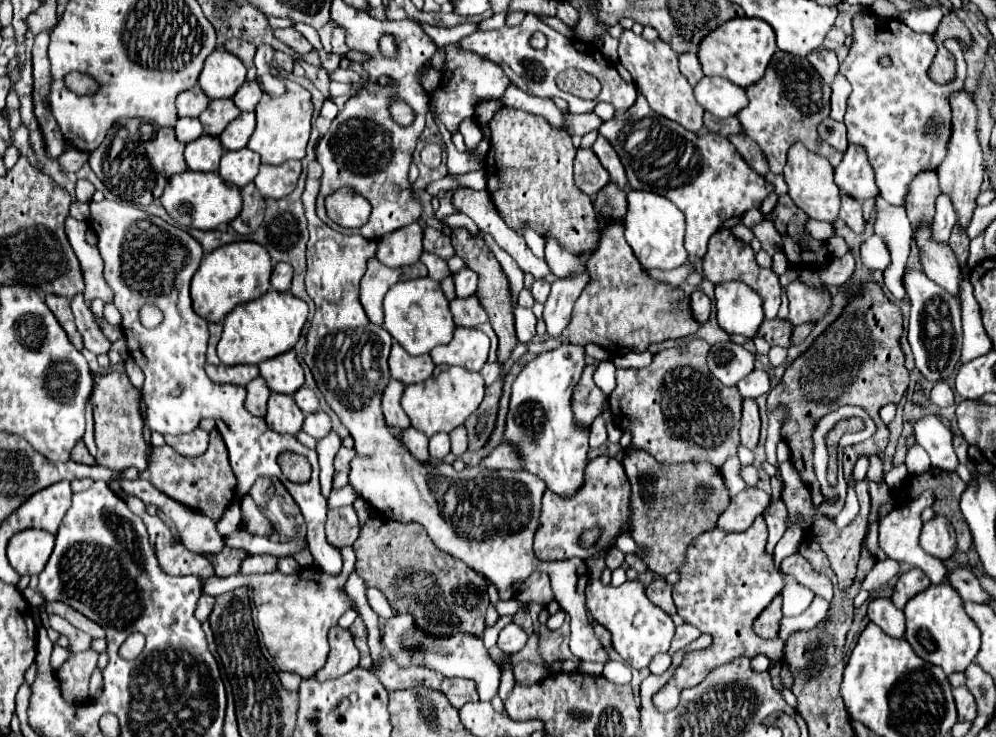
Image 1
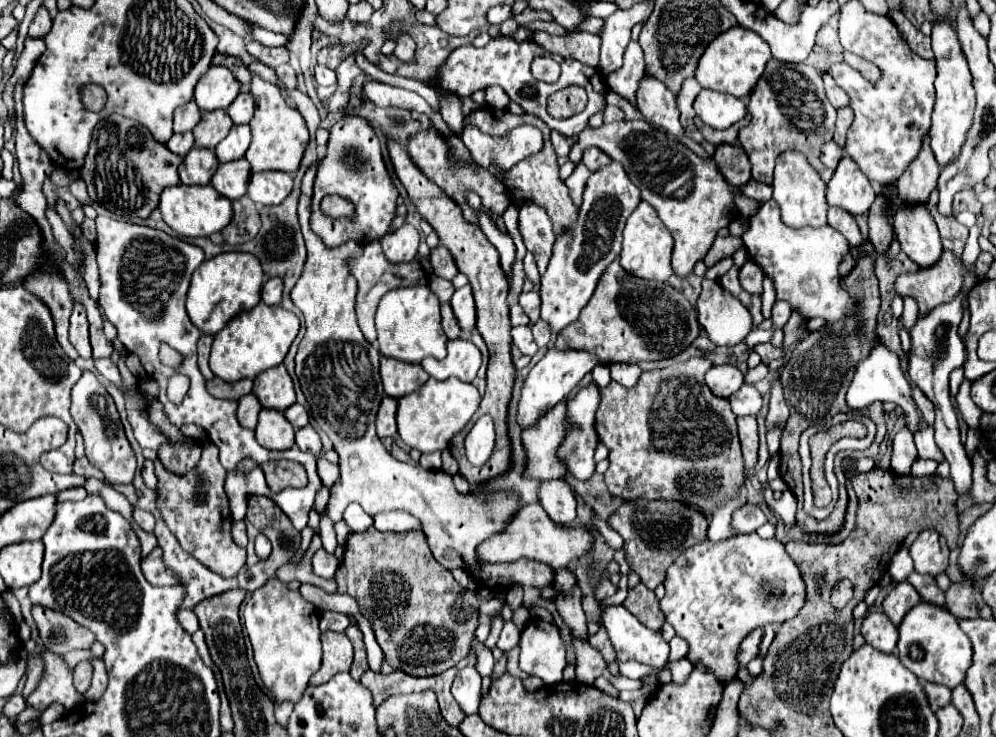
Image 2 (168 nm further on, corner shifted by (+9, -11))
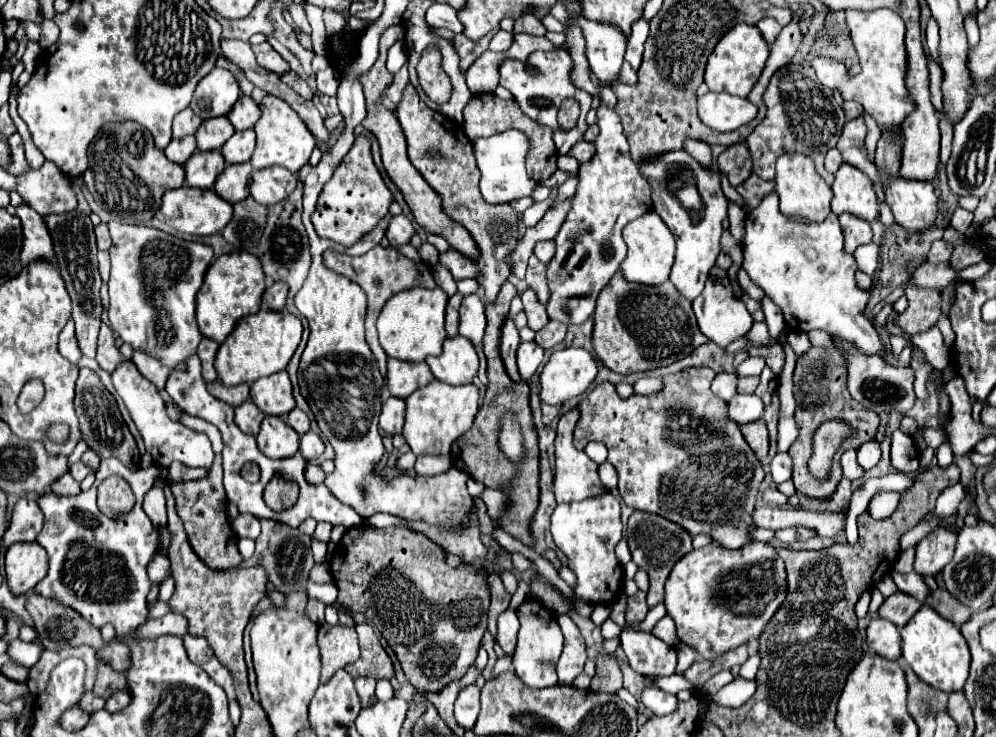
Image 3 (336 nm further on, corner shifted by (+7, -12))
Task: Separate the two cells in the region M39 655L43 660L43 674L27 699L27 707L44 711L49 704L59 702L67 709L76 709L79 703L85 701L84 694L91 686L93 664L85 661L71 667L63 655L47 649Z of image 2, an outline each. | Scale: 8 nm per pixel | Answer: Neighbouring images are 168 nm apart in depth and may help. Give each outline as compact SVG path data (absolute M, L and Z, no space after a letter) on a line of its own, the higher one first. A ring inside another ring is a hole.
M47 649L39 655L43 660L43 674L27 699L27 707L44 711L49 704L59 702L67 709L76 709L85 697L75 689L74 667L67 664L63 655L48 652Z
M90 661L79 662L74 667L74 686L80 694L84 695L91 686L94 673L93 664Z

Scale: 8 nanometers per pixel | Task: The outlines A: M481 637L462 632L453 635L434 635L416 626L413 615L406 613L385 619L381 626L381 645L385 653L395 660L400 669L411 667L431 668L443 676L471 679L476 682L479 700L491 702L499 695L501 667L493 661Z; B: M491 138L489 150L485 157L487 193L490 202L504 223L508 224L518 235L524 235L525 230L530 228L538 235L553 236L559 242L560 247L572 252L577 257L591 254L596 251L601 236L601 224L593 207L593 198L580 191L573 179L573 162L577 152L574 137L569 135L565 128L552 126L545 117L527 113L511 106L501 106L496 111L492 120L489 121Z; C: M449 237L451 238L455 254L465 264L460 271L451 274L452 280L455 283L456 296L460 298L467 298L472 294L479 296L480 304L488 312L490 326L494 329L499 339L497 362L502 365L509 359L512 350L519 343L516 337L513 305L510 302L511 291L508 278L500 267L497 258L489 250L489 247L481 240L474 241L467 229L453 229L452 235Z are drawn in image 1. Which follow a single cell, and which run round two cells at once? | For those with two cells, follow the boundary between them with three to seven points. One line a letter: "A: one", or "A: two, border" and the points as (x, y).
A: one
B: one
C: two, border (465, 266), (471, 268), (477, 275), (477, 293)

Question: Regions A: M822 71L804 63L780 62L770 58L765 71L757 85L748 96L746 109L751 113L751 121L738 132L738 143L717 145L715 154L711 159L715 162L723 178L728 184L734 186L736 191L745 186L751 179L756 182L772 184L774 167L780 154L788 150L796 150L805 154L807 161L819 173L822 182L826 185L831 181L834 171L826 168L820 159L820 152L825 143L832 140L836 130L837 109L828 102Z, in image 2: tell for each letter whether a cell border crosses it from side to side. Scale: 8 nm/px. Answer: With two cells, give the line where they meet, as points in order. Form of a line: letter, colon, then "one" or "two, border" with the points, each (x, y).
A: two, border (739, 142), (742, 150), (748, 157), (752, 178)

